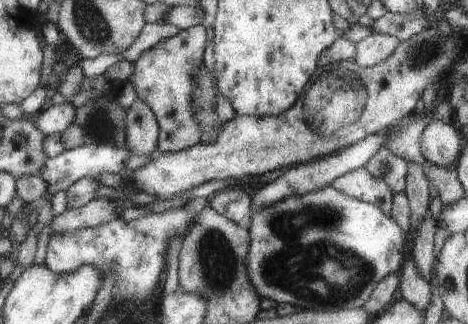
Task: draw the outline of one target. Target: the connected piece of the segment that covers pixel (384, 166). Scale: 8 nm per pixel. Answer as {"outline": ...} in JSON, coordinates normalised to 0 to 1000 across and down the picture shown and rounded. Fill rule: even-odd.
{"outline":[[[812,457],[780,503],[780,519],[799,534],[799,546],[816,546],[840,577],[842,599],[863,593],[874,556],[874,503],[850,485],[840,466]]]}

